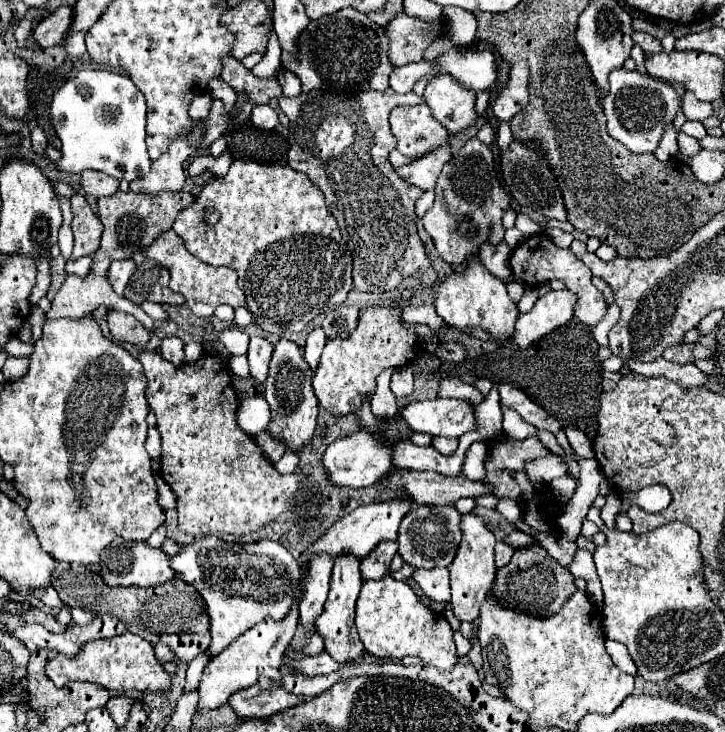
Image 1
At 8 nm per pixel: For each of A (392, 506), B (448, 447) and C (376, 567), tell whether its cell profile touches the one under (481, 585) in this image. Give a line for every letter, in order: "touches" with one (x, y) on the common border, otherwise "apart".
A: apart
B: apart
C: apart

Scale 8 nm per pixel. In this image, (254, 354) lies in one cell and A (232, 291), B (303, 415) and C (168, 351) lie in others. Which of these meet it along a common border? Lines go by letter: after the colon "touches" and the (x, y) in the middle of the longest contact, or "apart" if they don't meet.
A: apart
B: touches (269, 363)
C: apart

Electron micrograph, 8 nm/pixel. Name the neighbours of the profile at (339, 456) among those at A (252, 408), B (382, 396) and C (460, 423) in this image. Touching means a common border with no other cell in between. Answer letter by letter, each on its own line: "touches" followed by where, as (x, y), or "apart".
A: apart
B: touches (388, 418)
C: touches (406, 422)

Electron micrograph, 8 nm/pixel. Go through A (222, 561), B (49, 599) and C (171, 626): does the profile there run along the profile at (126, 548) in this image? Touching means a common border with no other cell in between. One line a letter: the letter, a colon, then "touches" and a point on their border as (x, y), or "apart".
A: touches (172, 566)
B: apart
C: touches (135, 585)

